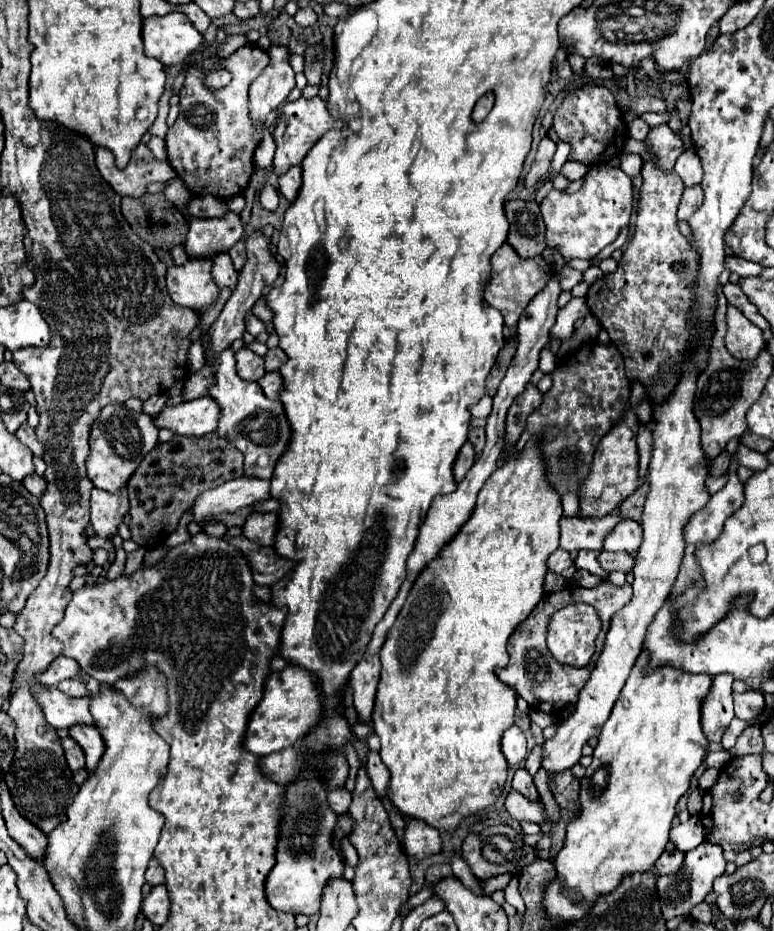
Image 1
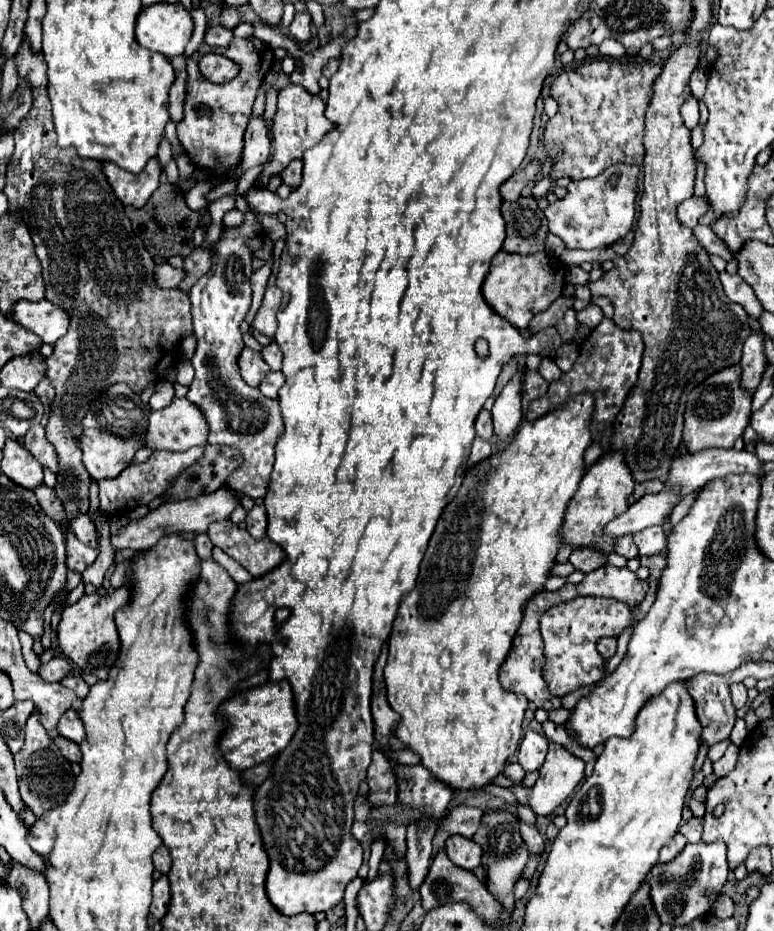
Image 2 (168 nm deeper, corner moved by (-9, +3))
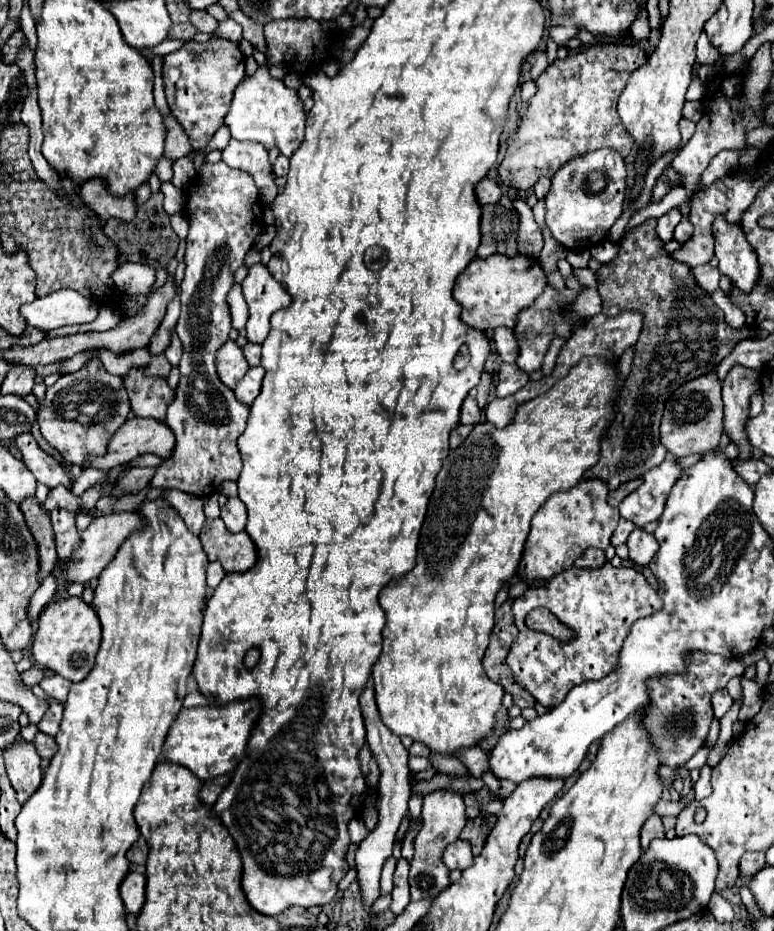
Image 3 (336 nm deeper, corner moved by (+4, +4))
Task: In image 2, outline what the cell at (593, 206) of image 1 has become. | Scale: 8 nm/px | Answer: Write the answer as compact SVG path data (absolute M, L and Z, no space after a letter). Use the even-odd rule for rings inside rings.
M612 164L608 170L594 178L578 180L568 186L568 194L562 200L550 204L544 214L548 218L548 230L556 234L568 248L596 250L608 248L622 240L634 224L636 192L638 192L640 168L632 164Z

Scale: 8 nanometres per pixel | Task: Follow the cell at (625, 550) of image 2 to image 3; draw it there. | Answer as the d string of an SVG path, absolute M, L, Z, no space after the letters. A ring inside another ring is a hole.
M621 519L619 521L619 525L617 525L617 529L615 529L615 533L613 533L613 537L611 537L611 545L621 545L621 543L625 543L627 541L627 537L629 537L629 533L635 529L635 525L631 523L631 521L627 521L627 519Z

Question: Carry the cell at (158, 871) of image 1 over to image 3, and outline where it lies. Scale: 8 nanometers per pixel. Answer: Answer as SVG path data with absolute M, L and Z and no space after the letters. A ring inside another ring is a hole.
M139 837L135 841L135 845L131 845L131 849L127 851L127 859L133 861L133 863L145 863L147 861L147 851L149 851L149 847L147 847L145 839Z

